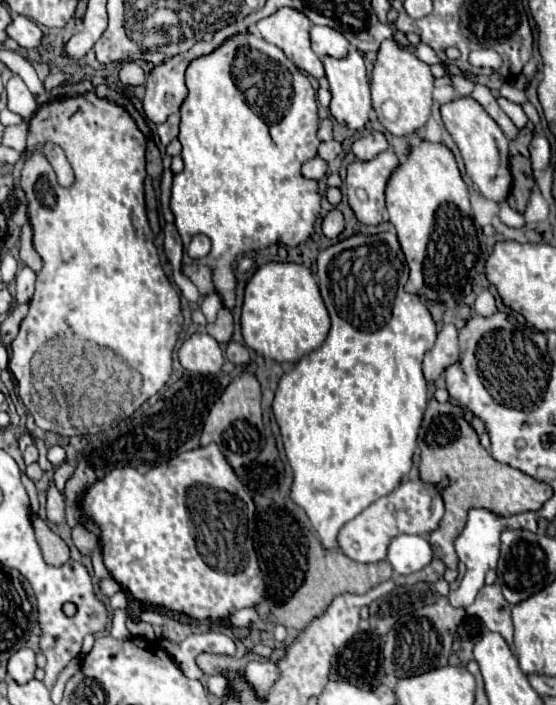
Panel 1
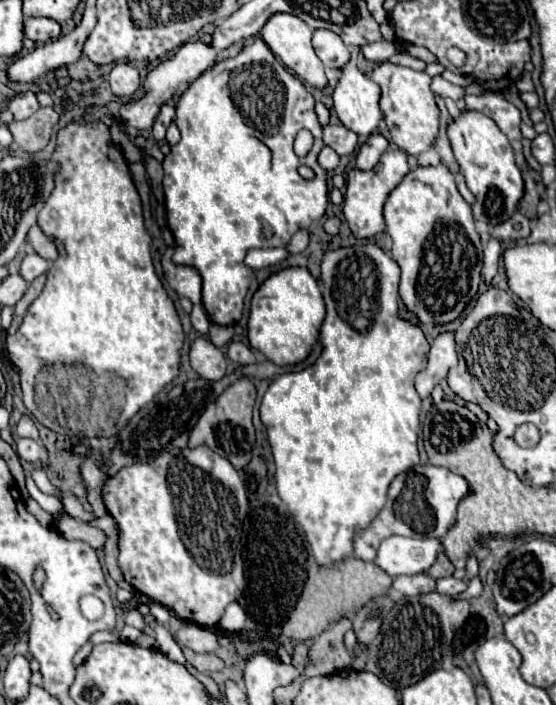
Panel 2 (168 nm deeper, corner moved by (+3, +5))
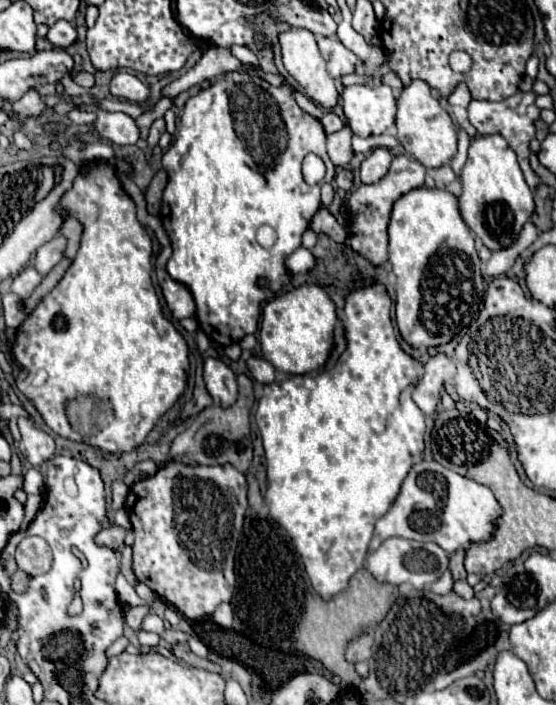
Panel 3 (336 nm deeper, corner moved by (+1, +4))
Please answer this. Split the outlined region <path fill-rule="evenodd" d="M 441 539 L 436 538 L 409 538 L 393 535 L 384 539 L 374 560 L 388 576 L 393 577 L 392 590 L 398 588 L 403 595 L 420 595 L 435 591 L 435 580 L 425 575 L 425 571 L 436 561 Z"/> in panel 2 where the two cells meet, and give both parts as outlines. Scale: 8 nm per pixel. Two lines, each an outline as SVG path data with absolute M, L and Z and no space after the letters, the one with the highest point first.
M393 535L384 539L374 560L390 577L420 575L436 561L441 539Z
M425 573L420 575L400 575L393 577L392 590L398 588L403 595L420 595L435 591L435 580Z

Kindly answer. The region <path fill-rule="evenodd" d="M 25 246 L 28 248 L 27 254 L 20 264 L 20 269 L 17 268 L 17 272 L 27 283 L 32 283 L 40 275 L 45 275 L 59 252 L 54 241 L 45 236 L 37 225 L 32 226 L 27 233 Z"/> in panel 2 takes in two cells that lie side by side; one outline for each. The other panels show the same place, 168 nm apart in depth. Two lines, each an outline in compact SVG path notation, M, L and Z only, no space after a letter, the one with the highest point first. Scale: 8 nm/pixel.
M37 225L32 226L27 233L27 241L25 246L37 256L41 256L49 261L54 261L59 255L57 246L50 237L47 237Z
M26 250L26 252L27 254L20 264L20 269L17 268L17 272L27 283L32 283L40 275L45 275L52 262L37 256L30 250Z

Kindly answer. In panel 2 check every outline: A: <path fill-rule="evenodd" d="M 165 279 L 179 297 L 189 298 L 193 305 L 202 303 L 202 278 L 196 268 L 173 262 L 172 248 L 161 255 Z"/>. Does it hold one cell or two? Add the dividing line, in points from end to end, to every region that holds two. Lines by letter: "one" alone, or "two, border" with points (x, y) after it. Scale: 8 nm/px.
A: one

